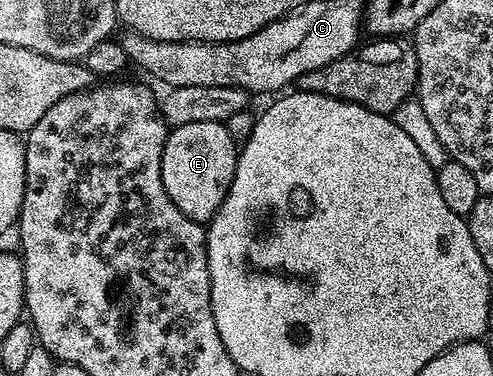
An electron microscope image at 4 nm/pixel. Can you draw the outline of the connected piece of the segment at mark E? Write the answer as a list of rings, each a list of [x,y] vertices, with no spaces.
[[[194,121],[190,125],[173,127],[168,132],[168,140],[162,149],[162,185],[166,185],[166,193],[174,205],[188,219],[195,223],[207,224],[218,213],[222,201],[226,201],[226,193],[234,181],[238,143],[227,132],[224,123],[214,121]]]

